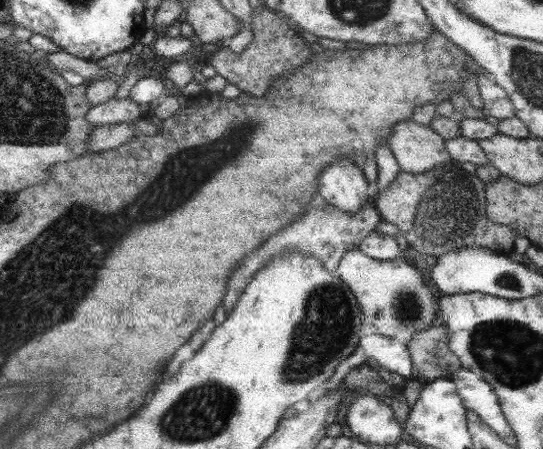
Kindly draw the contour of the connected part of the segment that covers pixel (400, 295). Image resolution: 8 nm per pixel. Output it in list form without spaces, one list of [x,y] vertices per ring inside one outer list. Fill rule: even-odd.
[[[356,247],[343,253],[336,274],[353,291],[361,308],[362,319],[381,336],[397,338],[401,332],[413,335],[430,328],[429,324],[437,312],[437,302],[423,284],[419,270],[413,272],[413,266],[405,264],[403,260],[381,262],[364,255]]]

